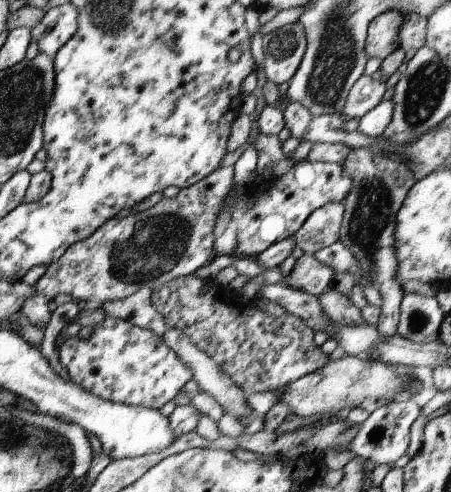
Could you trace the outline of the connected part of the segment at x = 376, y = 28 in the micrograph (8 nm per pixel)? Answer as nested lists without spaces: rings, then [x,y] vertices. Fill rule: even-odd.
[[[397,10],[383,12],[369,22],[367,38],[365,38],[365,54],[367,58],[385,60],[391,52],[399,48],[399,26],[403,24],[403,16]]]

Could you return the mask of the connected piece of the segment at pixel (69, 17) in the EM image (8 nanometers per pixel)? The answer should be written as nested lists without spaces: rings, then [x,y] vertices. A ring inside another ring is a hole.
[[[61,4],[45,12],[41,22],[31,28],[31,42],[37,44],[39,54],[47,54],[55,58],[59,48],[67,44],[67,40],[75,34],[77,30],[77,10],[75,6]]]

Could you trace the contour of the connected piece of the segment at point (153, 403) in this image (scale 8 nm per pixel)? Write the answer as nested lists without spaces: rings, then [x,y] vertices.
[[[107,316],[93,328],[93,334],[87,340],[79,340],[77,336],[69,338],[59,346],[57,354],[73,384],[113,404],[159,410],[177,396],[187,380],[191,380],[191,370],[177,360],[177,354],[151,330]]]

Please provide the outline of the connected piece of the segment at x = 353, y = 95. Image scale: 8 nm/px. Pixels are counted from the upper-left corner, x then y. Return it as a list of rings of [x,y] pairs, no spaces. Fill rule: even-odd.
[[[361,76],[355,82],[355,86],[349,90],[341,116],[345,120],[351,120],[351,118],[361,120],[367,112],[371,112],[381,102],[383,92],[385,92],[385,84],[381,84],[379,80],[373,80],[371,76]]]

